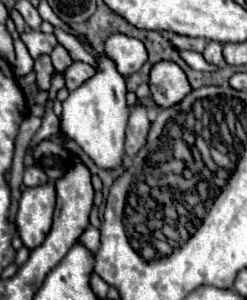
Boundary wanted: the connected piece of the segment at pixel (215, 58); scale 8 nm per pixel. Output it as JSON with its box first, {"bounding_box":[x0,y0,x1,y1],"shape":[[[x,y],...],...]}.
{"bounding_box":[203,41,223,65],"shape":[[[209,41],[207,47],[205,47],[205,51],[203,51],[203,57],[205,57],[207,63],[219,65],[219,63],[223,63],[223,55],[221,55],[221,51],[223,51],[223,45],[221,45],[221,43],[213,43],[213,41]]]}

